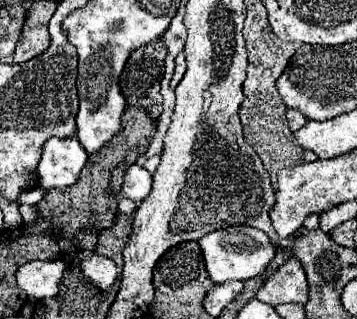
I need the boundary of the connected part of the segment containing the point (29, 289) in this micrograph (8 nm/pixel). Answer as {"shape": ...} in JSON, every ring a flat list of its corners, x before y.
{"shape":[[60,258,46,260,46,262,40,262,40,260,26,262,16,272,18,286,28,294,28,300,52,298,56,296,64,270,66,270,66,262]]}

